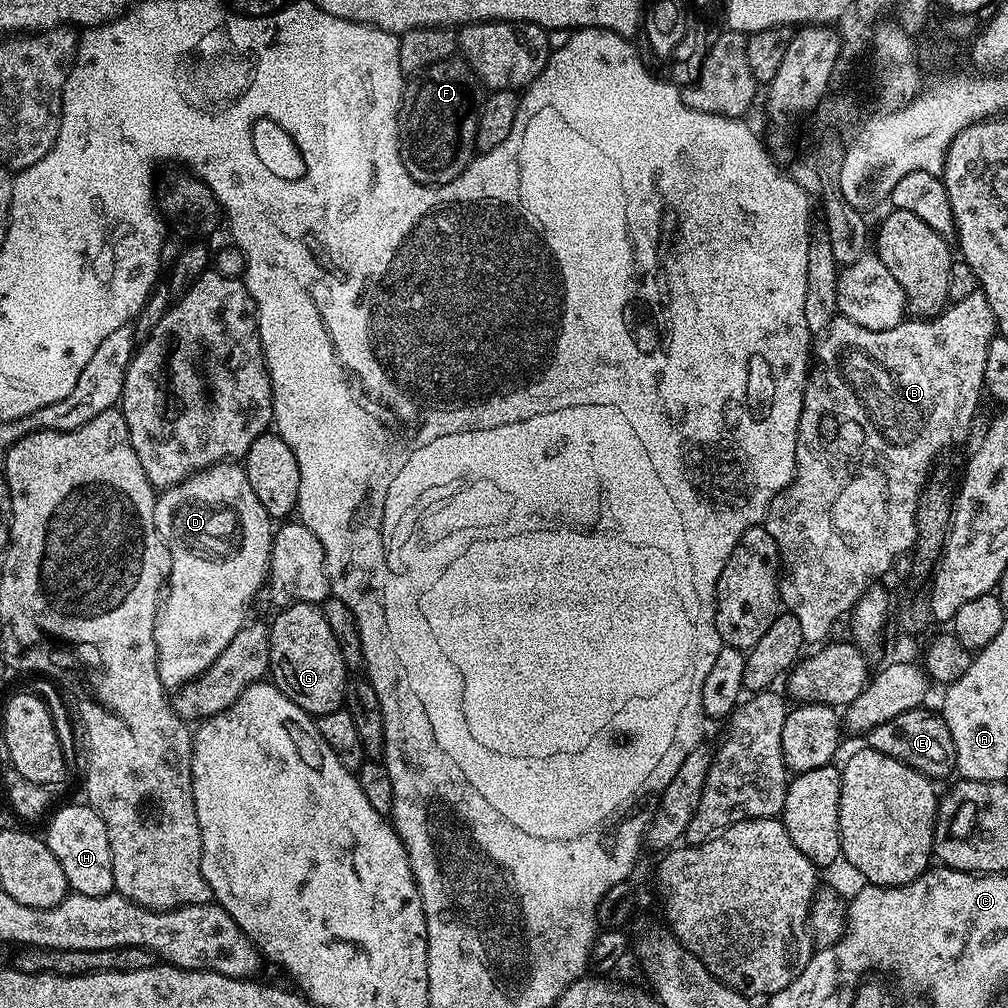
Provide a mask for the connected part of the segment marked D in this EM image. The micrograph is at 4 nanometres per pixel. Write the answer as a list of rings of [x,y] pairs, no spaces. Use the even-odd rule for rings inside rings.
[[[225,462],[204,468],[174,487],[163,489],[156,498],[154,522],[170,550],[172,563],[166,591],[156,613],[154,646],[160,680],[165,689],[175,690],[201,676],[214,658],[230,646],[234,634],[244,627],[248,603],[252,596],[262,592],[268,579],[274,521],[262,510],[262,502],[258,502],[243,467],[236,462]]]

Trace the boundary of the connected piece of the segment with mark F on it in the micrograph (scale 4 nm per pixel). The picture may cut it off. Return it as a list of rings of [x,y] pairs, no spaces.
[[[463,58],[434,62],[405,83],[404,96],[400,100],[400,157],[416,181],[433,186],[448,184],[468,169],[478,152],[475,136],[478,134],[481,103],[482,85]]]

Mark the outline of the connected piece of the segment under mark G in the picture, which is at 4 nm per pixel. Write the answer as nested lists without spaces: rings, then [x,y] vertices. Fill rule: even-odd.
[[[289,604],[286,608],[281,608],[275,613],[277,616],[270,620],[268,637],[270,638],[270,680],[275,684],[276,689],[282,694],[286,694],[286,698],[290,698],[290,702],[294,702],[302,711],[308,713],[309,716],[315,718],[322,714],[330,714],[334,710],[338,710],[344,704],[344,690],[348,686],[350,679],[350,669],[344,664],[342,658],[342,650],[338,650],[338,642],[334,638],[334,630],[330,630],[330,622],[326,622],[323,607],[315,604]]]

